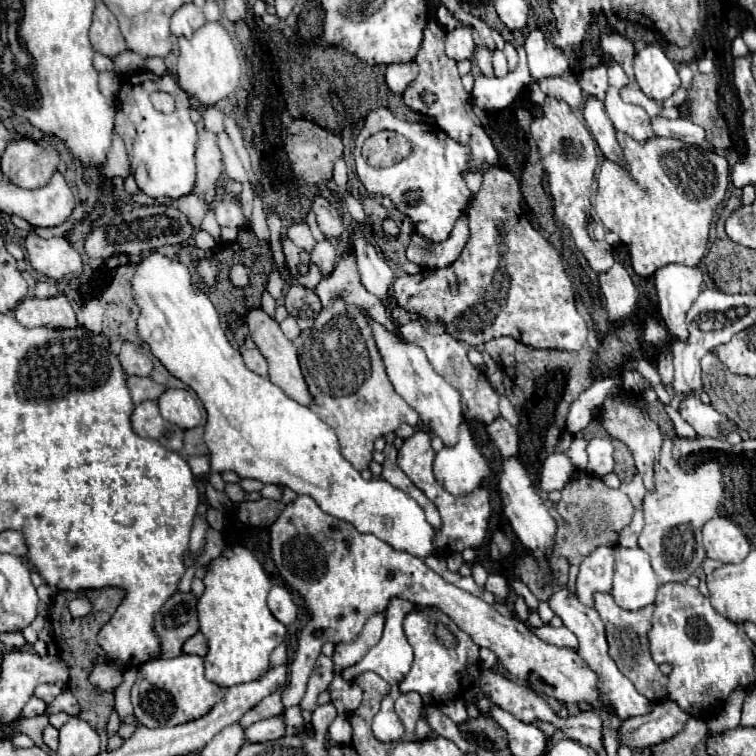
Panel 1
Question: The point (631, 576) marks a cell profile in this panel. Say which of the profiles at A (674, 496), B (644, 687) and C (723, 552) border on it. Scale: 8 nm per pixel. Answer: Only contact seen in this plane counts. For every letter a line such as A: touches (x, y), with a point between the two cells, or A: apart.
A: touches (650, 563)
B: touches (627, 609)
C: apart

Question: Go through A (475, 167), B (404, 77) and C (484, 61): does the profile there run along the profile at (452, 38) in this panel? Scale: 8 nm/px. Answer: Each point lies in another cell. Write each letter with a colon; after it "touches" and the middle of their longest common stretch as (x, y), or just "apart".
A: touches (443, 50)
B: apart
C: touches (474, 49)

